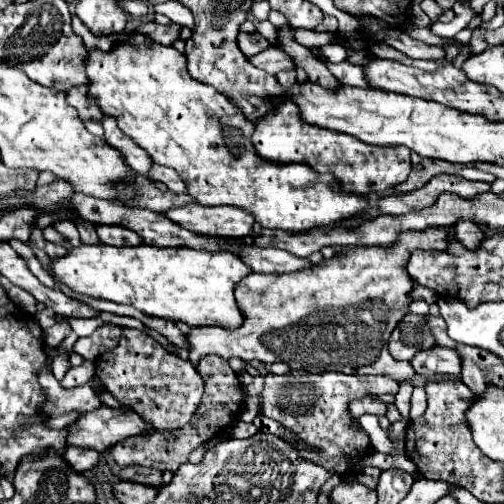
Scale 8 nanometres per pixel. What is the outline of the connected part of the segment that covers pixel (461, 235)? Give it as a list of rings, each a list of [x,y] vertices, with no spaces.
[[[460,220],[454,228],[456,238],[468,249],[477,249],[484,239],[483,231],[469,220]]]

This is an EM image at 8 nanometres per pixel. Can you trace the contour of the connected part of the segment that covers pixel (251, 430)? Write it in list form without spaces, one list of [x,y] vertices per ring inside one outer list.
[[[237,422],[231,430],[231,438],[249,438],[257,432],[255,424],[245,424],[245,422]]]

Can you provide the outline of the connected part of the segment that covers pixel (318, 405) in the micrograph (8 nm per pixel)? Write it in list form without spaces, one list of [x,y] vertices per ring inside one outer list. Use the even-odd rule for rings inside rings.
[[[291,370],[283,376],[267,374],[261,398],[259,412],[263,416],[273,418],[291,432],[291,446],[299,452],[303,460],[315,462],[331,472],[335,472],[333,478],[329,478],[331,486],[337,486],[343,476],[357,472],[359,468],[351,462],[361,460],[365,456],[371,456],[375,450],[371,446],[371,438],[361,426],[355,422],[355,418],[349,414],[349,404],[353,400],[365,398],[367,394],[397,394],[399,384],[391,378],[375,376],[375,378],[355,378],[341,372],[307,372],[307,370]]]

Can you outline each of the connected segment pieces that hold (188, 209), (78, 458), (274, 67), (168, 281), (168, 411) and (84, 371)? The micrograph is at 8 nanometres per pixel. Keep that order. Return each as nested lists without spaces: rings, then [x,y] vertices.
[[[191,202],[187,206],[169,208],[163,212],[171,222],[199,234],[199,236],[217,236],[217,238],[243,238],[251,234],[251,220],[245,210],[233,206],[201,206]]]
[[[69,446],[65,448],[65,452],[61,454],[61,460],[75,472],[87,472],[91,470],[97,460],[99,460],[99,454],[95,450],[87,450],[87,448],[75,448],[75,446]]]
[[[269,46],[265,52],[255,54],[255,58],[251,58],[251,64],[255,68],[261,68],[269,74],[279,74],[283,70],[293,70],[295,64],[291,60],[291,56],[285,50],[279,50],[275,46]]]
[[[81,244],[69,248],[61,260],[51,260],[55,280],[79,294],[101,298],[117,304],[131,304],[147,316],[183,322],[187,326],[223,326],[239,328],[243,312],[235,302],[235,286],[251,274],[251,268],[227,250],[193,250],[193,248],[155,248]]]
[[[123,328],[115,348],[95,360],[97,378],[119,404],[147,418],[155,430],[177,430],[185,426],[203,396],[203,378],[189,360],[169,354],[157,340],[135,328]]]
[[[81,364],[81,366],[75,366],[71,368],[65,378],[61,380],[63,386],[71,388],[71,386],[79,386],[79,384],[85,384],[89,380],[89,376],[95,374],[95,366],[93,364]]]

